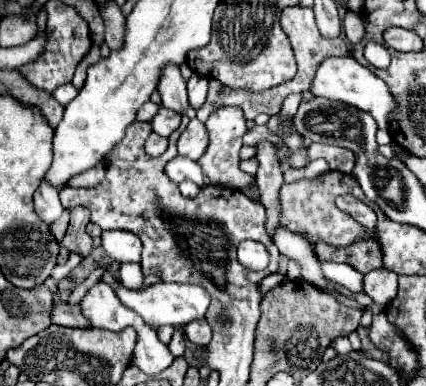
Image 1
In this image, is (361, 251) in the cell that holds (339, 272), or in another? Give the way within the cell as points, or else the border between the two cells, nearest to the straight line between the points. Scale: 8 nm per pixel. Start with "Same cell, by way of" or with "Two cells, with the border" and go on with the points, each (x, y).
Two cells, with the border (320, 262), (334, 261), (347, 263), (347, 265), (351, 265), (351, 267), (354, 267), (364, 276)

